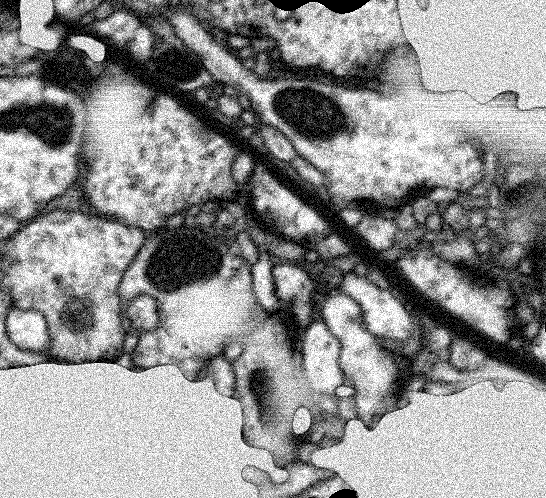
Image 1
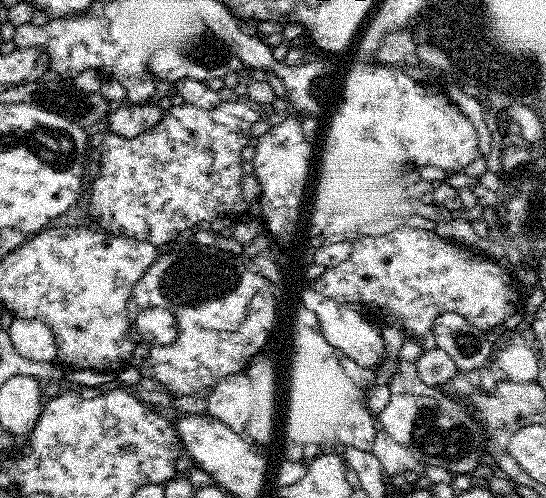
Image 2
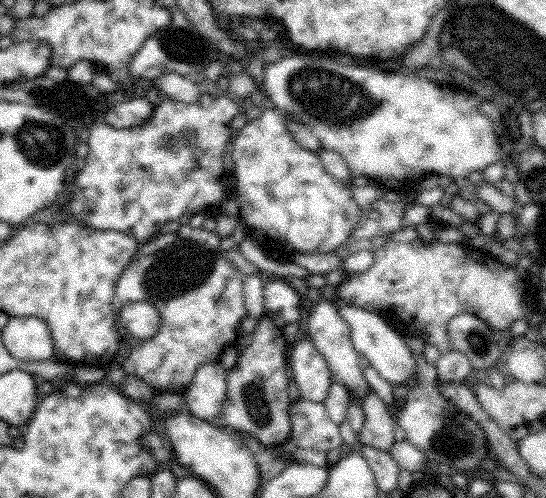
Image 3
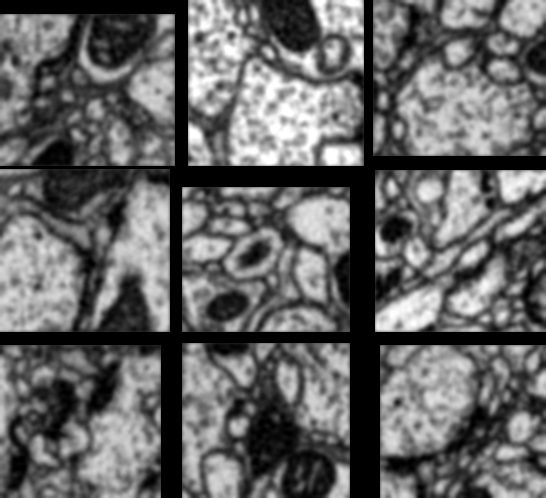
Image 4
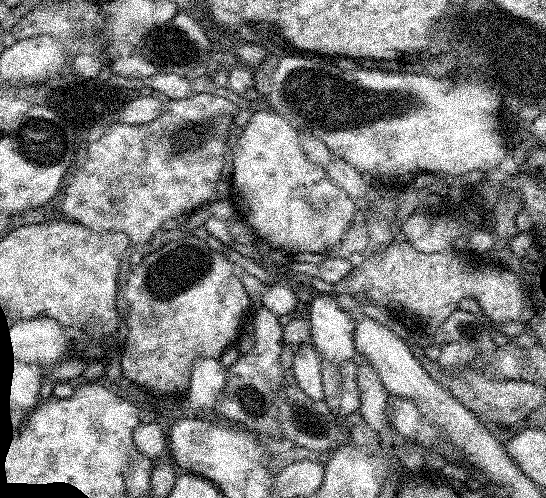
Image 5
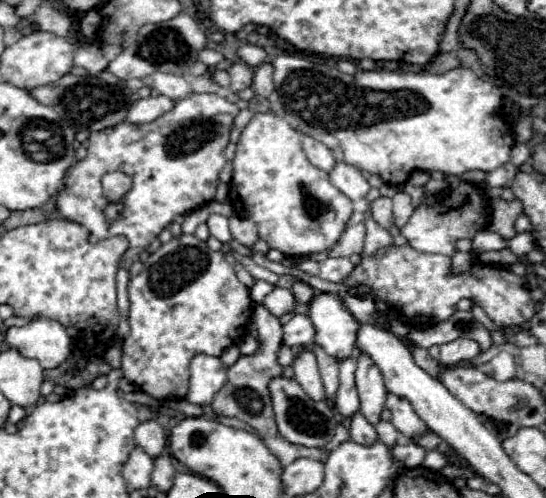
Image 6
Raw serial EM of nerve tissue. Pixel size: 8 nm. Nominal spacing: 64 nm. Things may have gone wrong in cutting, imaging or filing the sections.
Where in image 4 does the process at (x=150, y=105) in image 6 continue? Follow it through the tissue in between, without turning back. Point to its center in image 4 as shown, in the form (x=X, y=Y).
(x=288, y=378)

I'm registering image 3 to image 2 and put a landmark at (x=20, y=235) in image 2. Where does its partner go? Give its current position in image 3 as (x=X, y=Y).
(x=7, y=231)

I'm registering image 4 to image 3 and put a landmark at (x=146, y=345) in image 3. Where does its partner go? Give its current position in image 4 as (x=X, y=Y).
(x=359, y=54)

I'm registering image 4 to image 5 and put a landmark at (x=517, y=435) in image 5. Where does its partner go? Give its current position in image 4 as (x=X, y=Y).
(x=498, y=198)

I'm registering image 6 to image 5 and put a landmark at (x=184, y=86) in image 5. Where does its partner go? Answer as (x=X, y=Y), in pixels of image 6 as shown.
(x=184, y=86)

